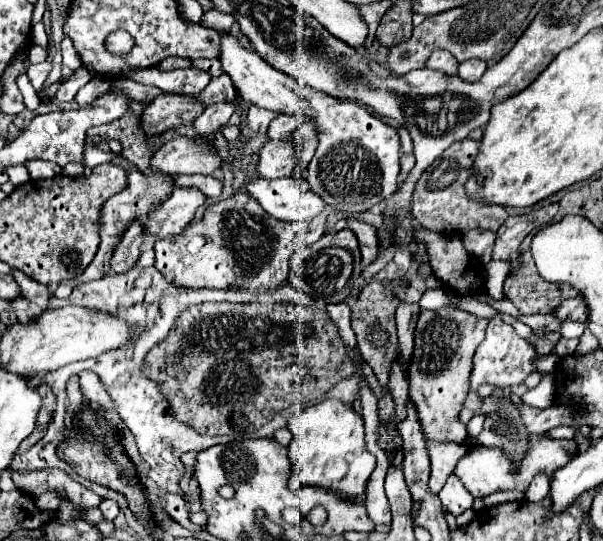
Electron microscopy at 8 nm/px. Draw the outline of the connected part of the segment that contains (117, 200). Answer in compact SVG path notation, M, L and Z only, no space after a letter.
M129 171L127 173L127 185L123 191L115 193L113 197L109 197L103 205L101 205L101 215L99 215L99 221L97 221L97 227L99 227L99 235L101 235L101 243L99 243L99 249L97 249L97 255L95 259L91 261L91 265L81 273L79 281L91 281L91 279L99 279L103 275L109 273L109 259L113 255L113 245L117 245L121 233L125 231L125 225L129 221L133 221L133 217L145 217L145 213L149 211L149 207L157 201L163 201L169 197L169 193L175 189L173 185L173 177L169 179L151 179L151 177L145 177L143 173L139 171Z

